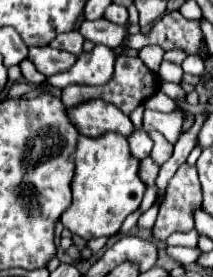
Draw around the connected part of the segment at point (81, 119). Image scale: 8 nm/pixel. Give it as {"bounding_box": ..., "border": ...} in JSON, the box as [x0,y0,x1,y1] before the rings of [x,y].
{"bounding_box":[68,98,136,138],"border":[[[100,98],[88,100],[78,108],[70,108],[68,114],[74,126],[80,128],[80,134],[86,136],[102,136],[106,132],[118,132],[128,138],[136,130],[132,120],[122,110]]]}

